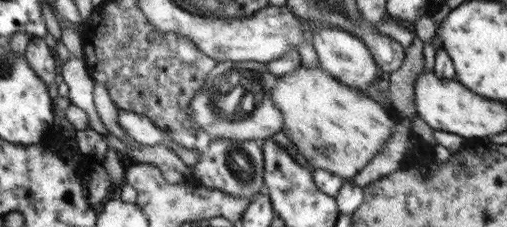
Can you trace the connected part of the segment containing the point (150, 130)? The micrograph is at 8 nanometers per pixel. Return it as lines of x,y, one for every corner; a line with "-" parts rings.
117,109
117,123
135,142
149,147
167,146
172,141
165,132
155,126
153,121
149,120
149,117
125,111
125,109

